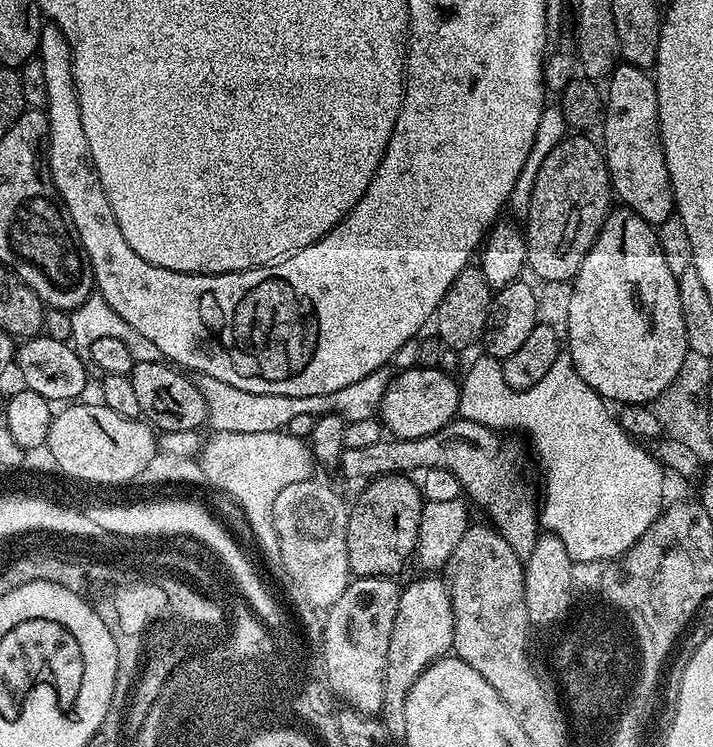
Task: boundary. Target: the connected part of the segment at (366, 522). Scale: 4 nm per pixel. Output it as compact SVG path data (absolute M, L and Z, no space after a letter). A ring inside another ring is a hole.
M380 474L369 479L364 493L351 505L348 514L348 529L346 530L346 550L348 551L348 566L353 577L387 576L395 577L395 572L404 568L407 560L413 559L419 543L419 519L425 499L420 495L420 486L415 479L404 474Z

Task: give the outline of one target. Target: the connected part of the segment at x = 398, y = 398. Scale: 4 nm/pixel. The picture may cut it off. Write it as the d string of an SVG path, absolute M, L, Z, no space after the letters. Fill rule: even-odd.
M405 368L393 375L388 384L386 394L382 398L382 406L378 413L385 429L395 439L417 440L423 436L433 436L447 424L457 419L460 410L460 385L455 375L443 368Z

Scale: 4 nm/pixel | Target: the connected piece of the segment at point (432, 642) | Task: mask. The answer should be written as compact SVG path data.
M420 574L417 580L406 583L400 589L400 601L398 602L398 614L394 614L394 630L390 630L390 650L388 651L387 665L387 697L382 713L386 721L388 731L395 728L395 715L404 711L404 703L408 697L408 691L414 686L414 682L423 672L435 662L442 660L453 651L454 642L454 610L452 609L452 595L448 592L447 583L436 574Z

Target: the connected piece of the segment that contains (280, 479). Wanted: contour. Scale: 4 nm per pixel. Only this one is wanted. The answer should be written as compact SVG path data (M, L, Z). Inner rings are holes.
M286 430L266 434L230 434L213 431L211 435L212 437L207 438L204 444L208 450L204 458L204 467L212 480L223 483L226 496L237 504L237 509L241 513L255 503L274 508L278 494L282 494L286 486L313 479L314 459L309 445L292 437Z

